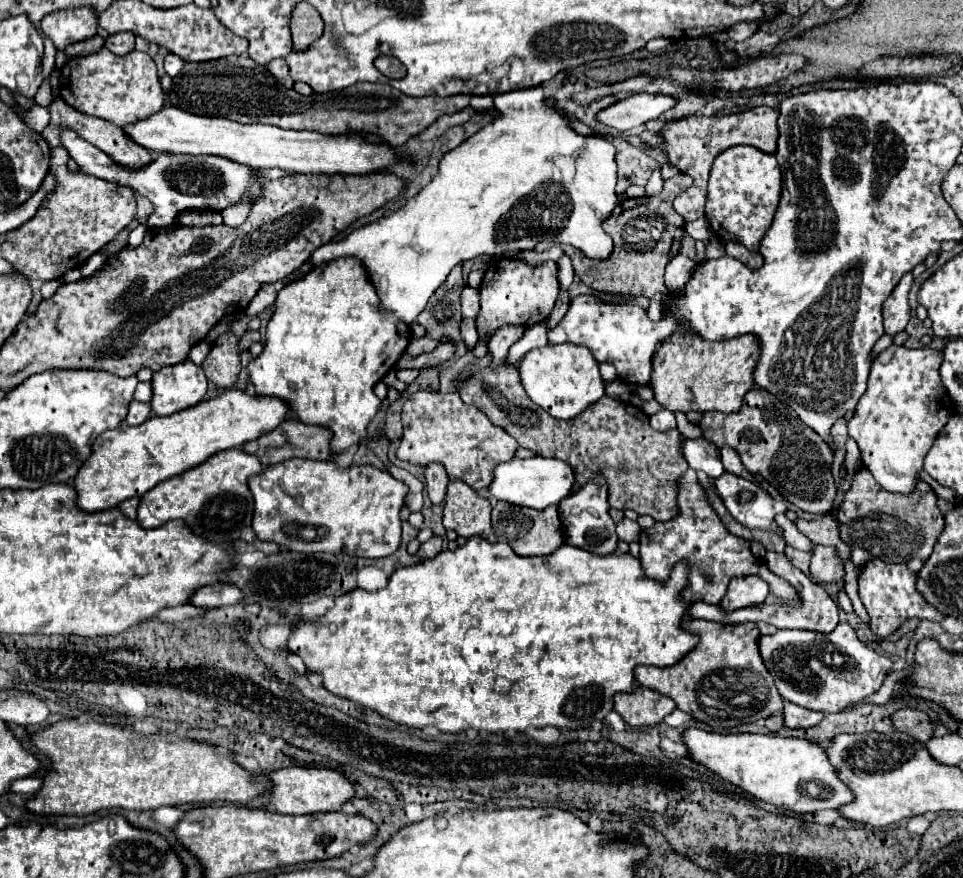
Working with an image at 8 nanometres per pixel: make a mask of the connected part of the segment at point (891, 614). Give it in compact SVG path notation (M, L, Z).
M883 560L865 562L861 566L861 574L859 574L859 598L871 616L869 626L873 630L873 634L879 638L895 634L899 630L899 626L905 624L909 618L931 620L931 622L941 622L945 618L917 590L917 572L909 570L907 564L889 564Z

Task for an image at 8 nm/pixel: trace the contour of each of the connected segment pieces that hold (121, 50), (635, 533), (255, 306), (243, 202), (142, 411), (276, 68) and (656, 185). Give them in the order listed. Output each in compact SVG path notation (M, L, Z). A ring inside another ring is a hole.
M121 32L121 34L113 34L105 40L107 50L111 50L113 54L129 54L131 50L135 50L135 34L133 32Z
M621 520L619 524L617 524L617 536L621 538L621 540L625 540L625 542L635 542L637 538L639 538L639 532L641 532L641 528L639 528L639 524L637 522L633 522L633 520Z
M289 276L289 278L285 278L285 280L279 280L279 282L271 282L271 284L263 284L263 288L259 288L259 292L255 294L255 298L249 302L249 306L245 308L245 314L249 316L249 318L253 318L255 314L259 314L263 308L267 308L267 306L271 306L273 302L275 302L275 298L277 298L277 292L285 286L285 284L289 284L293 278Z
M243 196L241 200L237 200L235 204L231 204L229 208L225 208L221 214L223 214L223 222L227 226L237 226L237 224L243 224L249 216L249 210L251 210L251 198L249 196Z
M133 400L131 406L129 406L129 414L127 414L127 424L129 426L139 426L143 424L147 418L151 416L151 404L143 404L143 402L137 402Z
M282 59L271 60L271 62L267 64L267 70L269 70L277 80L289 76L289 68L286 62Z
M657 169L653 172L647 185L645 186L645 192L647 196L659 195L663 189L664 180L661 177L660 170Z

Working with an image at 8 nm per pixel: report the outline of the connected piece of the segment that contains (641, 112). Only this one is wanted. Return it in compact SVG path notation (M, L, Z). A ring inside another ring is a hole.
M641 92L635 96L629 96L625 100L619 100L617 104L601 110L597 116L603 124L627 132L631 128L639 128L649 120L659 118L667 110L671 110L677 104L673 96L665 94L651 94L651 92Z

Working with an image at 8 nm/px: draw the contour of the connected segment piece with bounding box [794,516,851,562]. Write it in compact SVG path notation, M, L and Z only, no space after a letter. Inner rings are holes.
M821 516L811 521L798 519L794 523L800 532L815 544L834 546L840 560L851 560L851 548L847 548L847 542L841 540L839 522L835 516Z

